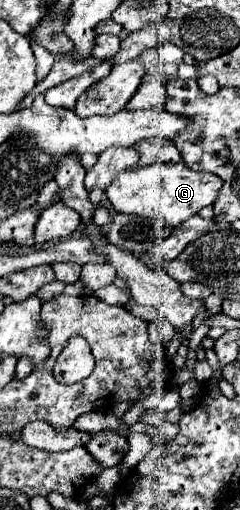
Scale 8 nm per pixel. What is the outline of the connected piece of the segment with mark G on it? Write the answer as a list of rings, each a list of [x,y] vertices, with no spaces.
[[[183,161],[177,165],[157,163],[149,167],[133,167],[125,173],[119,173],[117,179],[109,185],[105,191],[111,205],[117,213],[129,213],[129,215],[143,215],[149,219],[165,221],[171,227],[181,225],[185,219],[197,215],[203,207],[213,205],[219,197],[219,189],[223,187],[223,181],[205,171],[193,171]]]

